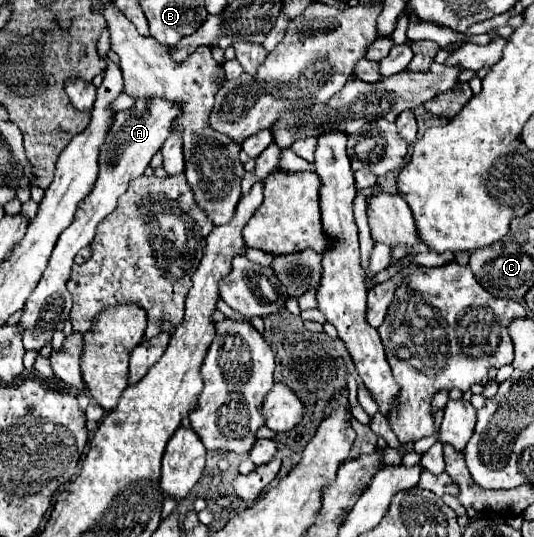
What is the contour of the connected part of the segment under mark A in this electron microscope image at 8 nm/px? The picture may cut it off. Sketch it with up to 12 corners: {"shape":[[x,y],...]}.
{"shape":[[178,106],[116,114],[98,180],[60,234],[22,310],[26,350],[64,326],[66,278],[128,182],[170,136]]}

